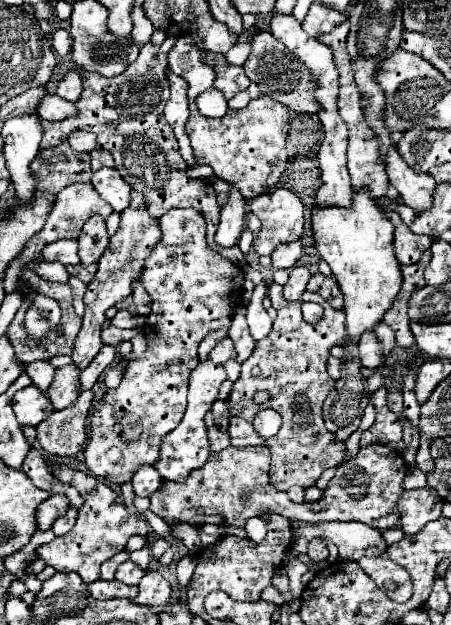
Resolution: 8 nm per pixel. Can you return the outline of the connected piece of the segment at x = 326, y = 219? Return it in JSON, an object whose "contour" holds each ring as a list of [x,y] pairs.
{"contour":[[[358,189],[352,195],[350,207],[312,207],[312,239],[314,249],[322,261],[326,261],[334,273],[334,279],[338,281],[338,287],[344,293],[344,311],[346,311],[346,329],[348,339],[344,341],[346,347],[356,347],[358,339],[364,331],[372,331],[380,321],[384,311],[392,305],[396,293],[402,285],[400,275],[400,263],[394,257],[392,249],[392,233],[394,225],[386,217],[386,209],[378,205],[378,201],[370,195],[370,189]]]}

